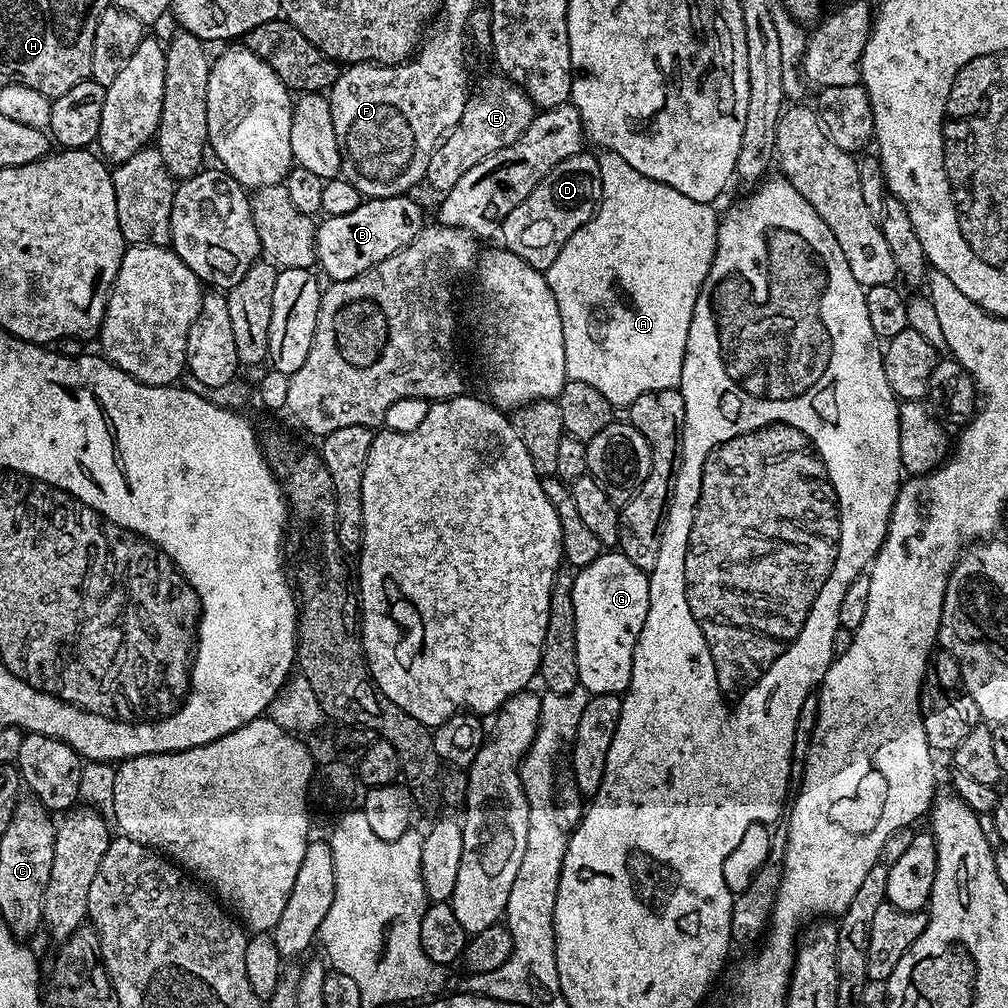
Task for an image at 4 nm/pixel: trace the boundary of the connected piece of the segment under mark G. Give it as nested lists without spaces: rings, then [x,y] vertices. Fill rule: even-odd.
[[[619,550],[601,551],[590,566],[576,572],[576,581],[572,591],[574,602],[574,626],[576,627],[576,653],[578,654],[578,678],[580,687],[591,695],[622,694],[630,686],[632,663],[634,662],[634,646],[638,642],[638,634],[646,622],[646,614],[650,606],[649,573],[638,570],[630,558],[626,558]]]

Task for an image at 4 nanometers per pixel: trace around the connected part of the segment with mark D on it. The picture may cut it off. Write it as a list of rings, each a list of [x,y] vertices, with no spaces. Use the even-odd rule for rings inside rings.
[[[585,150],[574,154],[574,158],[566,158],[566,162],[558,162],[501,224],[499,235],[503,247],[535,269],[546,272],[569,237],[596,211],[602,190],[602,170],[598,170],[598,159],[590,152]]]

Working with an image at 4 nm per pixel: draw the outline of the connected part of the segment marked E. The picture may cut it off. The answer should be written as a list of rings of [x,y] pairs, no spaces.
[[[495,74],[481,86],[481,96],[469,95],[466,106],[462,110],[462,118],[451,132],[440,141],[439,146],[430,154],[430,166],[426,184],[429,189],[443,194],[458,183],[458,178],[466,174],[466,170],[478,166],[482,158],[490,158],[498,150],[510,146],[530,126],[534,109],[530,98],[503,75]]]

